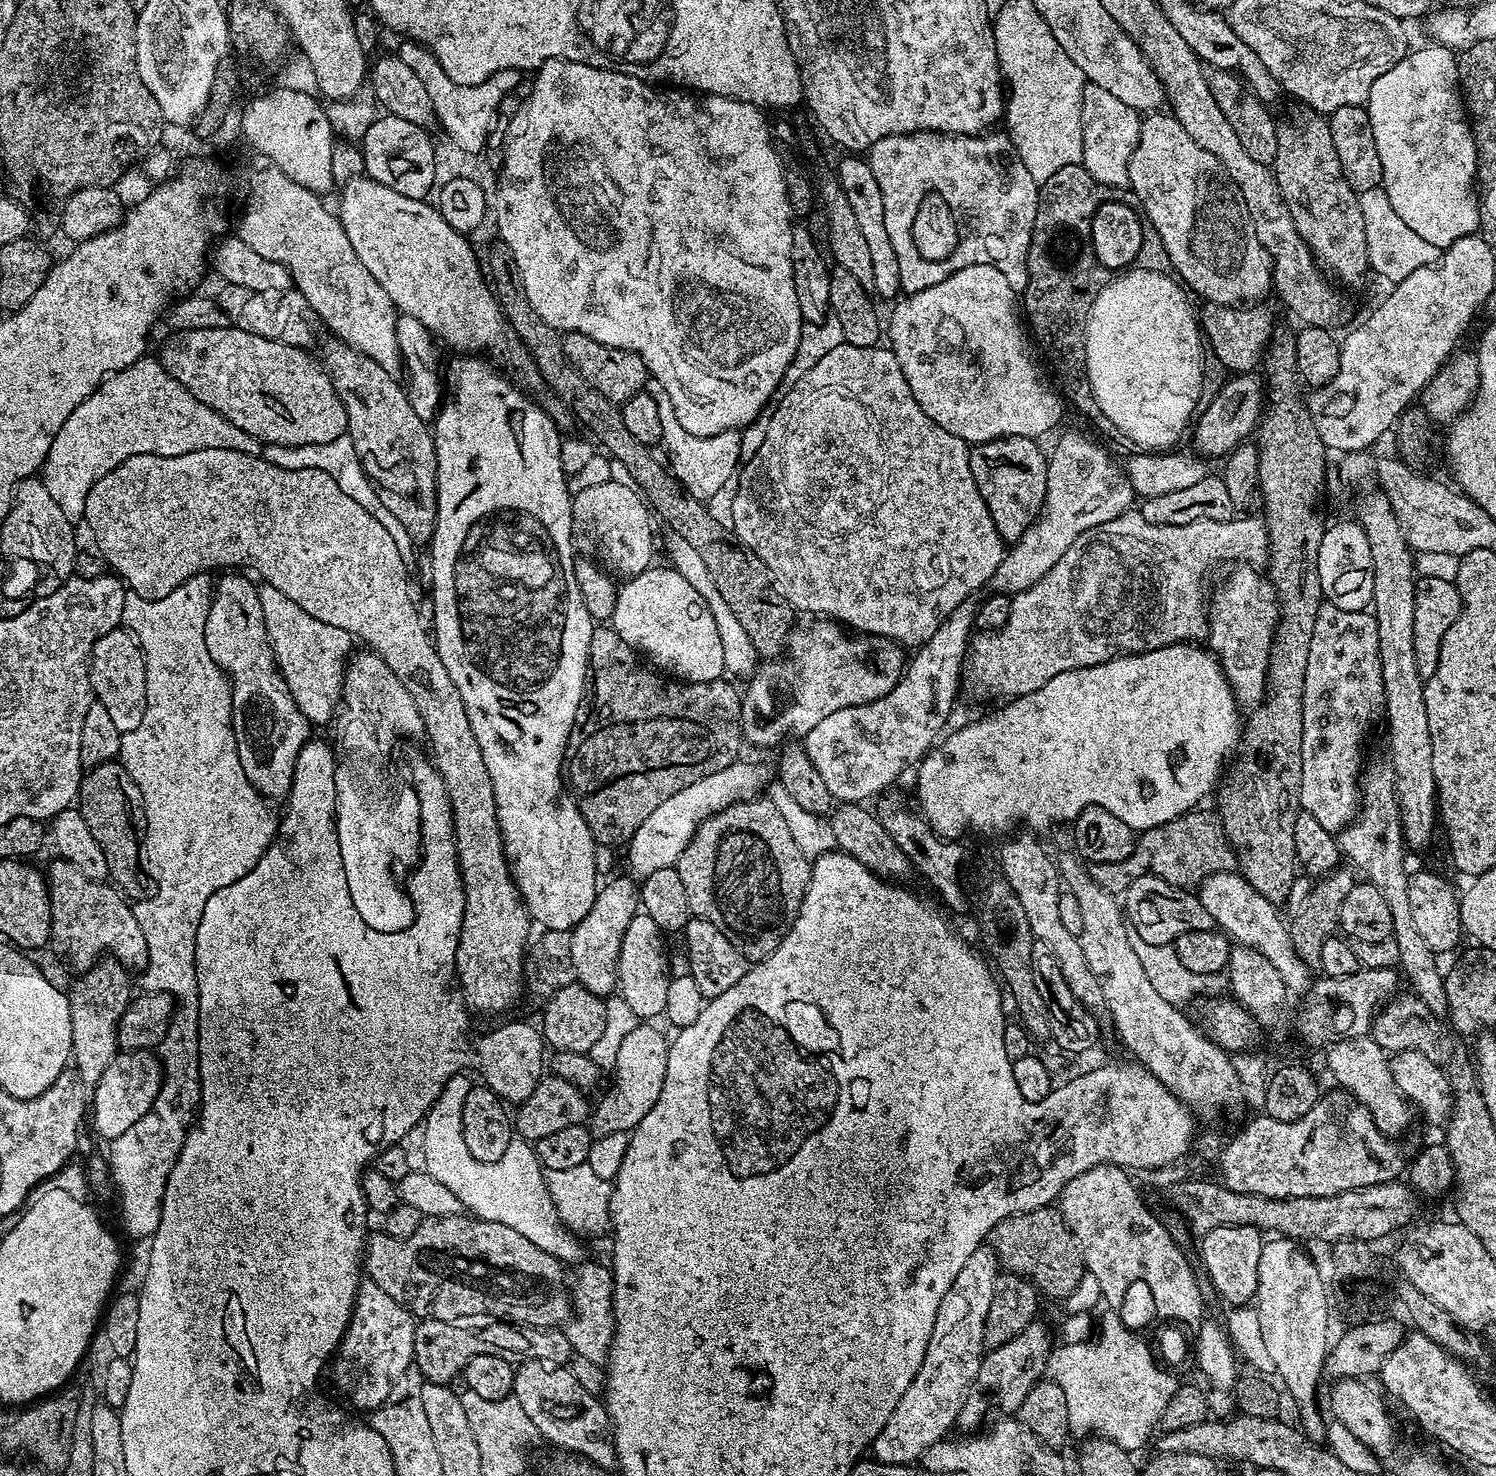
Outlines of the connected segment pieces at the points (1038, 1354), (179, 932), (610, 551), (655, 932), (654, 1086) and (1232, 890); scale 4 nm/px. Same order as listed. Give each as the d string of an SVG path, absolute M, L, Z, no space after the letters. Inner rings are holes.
M1042 1320L1032 1321L1017 1338L1012 1338L1002 1346L991 1348L985 1353L980 1362L975 1385L979 1389L1002 1388L1003 1391L998 1396L999 1406L1006 1411L1004 1412L1006 1414L1017 1413L1026 1395L1037 1381L1043 1379L1053 1347L1054 1341L1047 1326Z
M204 574L190 578L182 586L170 590L170 594L166 594L166 598L156 600L156 700L146 700L146 714L142 718L142 726L138 726L138 730L130 730L121 735L118 757L119 763L124 765L127 779L131 783L132 780L136 783L136 788L140 791L141 798L144 799L144 828L142 824L140 863L147 879L154 885L154 891L147 900L137 900L134 904L138 926L142 926L142 934L146 934L146 950L148 951L148 963L142 972L142 975L144 975L144 986L142 988L144 992L166 992L179 1003L180 1000L184 1003L181 1008L179 1005L175 1009L166 1038L158 1045L162 1083L160 1093L152 1102L150 1119L147 1121L147 1124L149 1123L148 1128L152 1132L147 1132L143 1123L130 1126L130 1130L126 1130L126 1134L118 1134L118 1138L111 1140L112 1153L107 1153L106 1156L111 1183L114 1188L116 1184L117 1190L120 1191L120 1212L124 1215L124 1228L134 1239L144 1241L151 1238L158 1230L158 1222L162 1218L164 1191L166 1190L166 1182L170 1178L170 1170L182 1150L188 1129L192 1127L194 1117L197 1115L200 1106L200 1035L196 1025L196 963L194 962L198 922L202 922L202 910L206 906L210 894L214 894L222 886L230 886L230 882L238 882L238 878L250 874L250 870L254 870L254 866L258 866L262 854L271 846L272 839L276 837L278 831L277 817L272 817L272 812L268 809L270 807L269 801L261 796L257 788L250 782L250 778L246 778L246 770L242 770L242 762L238 762L238 750L236 749L236 739L232 729L232 685L227 675L212 661L206 650L204 627L206 626L206 614L210 610L210 602L214 591L213 581L211 579L208 581L208 579L209 577ZM188 896L200 896L200 904L184 904L184 900L188 900Z
M625 481L598 482L576 493L572 498L572 534L575 549L585 557L600 563L605 571L622 578L631 578L642 573L653 563L654 536L648 520L650 510L641 495Z
M645 912L635 915L623 935L619 954L618 990L640 1020L654 1020L656 1016L661 1017L665 1010L672 970L666 956L664 939L665 935L656 921Z
M639 1023L634 1030L626 1034L618 1058L612 1069L614 1084L608 1094L593 1107L588 1125L593 1141L600 1142L614 1134L629 1133L636 1128L638 1122L650 1112L661 1094L662 1082L665 1081L668 1065L669 1041L651 1023Z
M1239 871L1214 874L1198 885L1198 895L1202 906L1210 913L1213 925L1237 945L1258 950L1278 970L1278 978L1282 978L1285 989L1307 989L1310 983L1310 969L1294 954L1294 946L1290 942L1290 934L1285 921L1280 921L1280 912L1273 901L1262 898L1250 882L1246 882Z

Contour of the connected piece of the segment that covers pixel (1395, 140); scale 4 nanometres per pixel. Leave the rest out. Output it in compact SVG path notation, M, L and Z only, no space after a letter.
M1433 43L1432 48L1420 48L1409 51L1408 55L1403 56L1393 68L1386 70L1374 86L1370 86L1368 95L1367 109L1370 118L1370 126L1374 130L1374 142L1378 146L1378 158L1382 158L1382 174L1384 183L1382 185L1385 196L1388 197L1390 206L1394 206L1394 214L1418 234L1418 238L1426 238L1436 248L1441 250L1450 247L1458 238L1473 235L1480 226L1480 202L1478 199L1478 188L1476 185L1476 143L1472 137L1469 117L1462 103L1462 93L1458 87L1458 60L1454 55L1453 49L1445 48L1442 44Z

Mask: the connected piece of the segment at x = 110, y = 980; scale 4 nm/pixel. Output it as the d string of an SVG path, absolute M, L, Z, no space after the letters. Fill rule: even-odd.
M107 955L97 960L94 966L79 973L75 977L72 989L67 989L74 1070L82 1078L84 1087L89 1090L96 1087L98 1078L102 1078L106 1066L110 1066L110 1062L116 1057L118 1051L116 1027L129 1002L134 998L128 976L130 976L129 969L119 960Z

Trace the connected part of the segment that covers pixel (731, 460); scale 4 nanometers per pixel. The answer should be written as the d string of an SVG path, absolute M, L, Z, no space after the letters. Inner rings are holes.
M649 383L646 391L654 398L654 402L658 402L658 414L662 418L662 434L664 435L662 444L663 447L668 447L667 467L691 496L705 502L711 501L711 496L718 495L727 484L729 487L733 483L741 467L741 433L739 431L722 432L713 436L690 434L679 425L678 418L674 414L674 406L670 404L670 398L660 384Z

